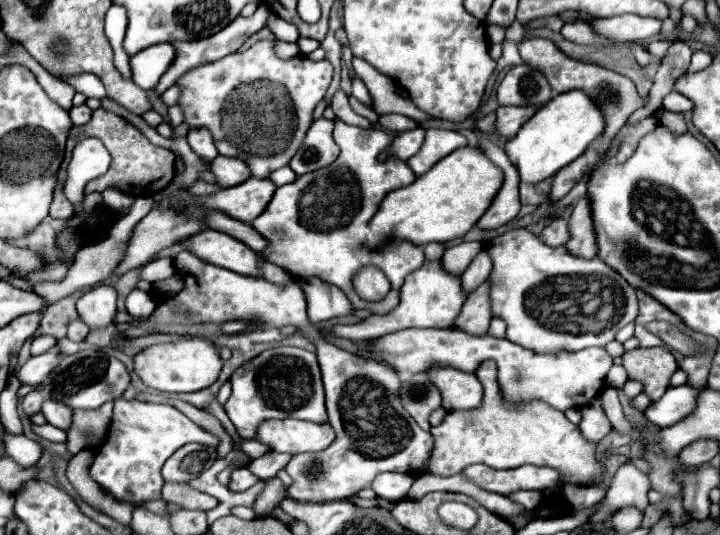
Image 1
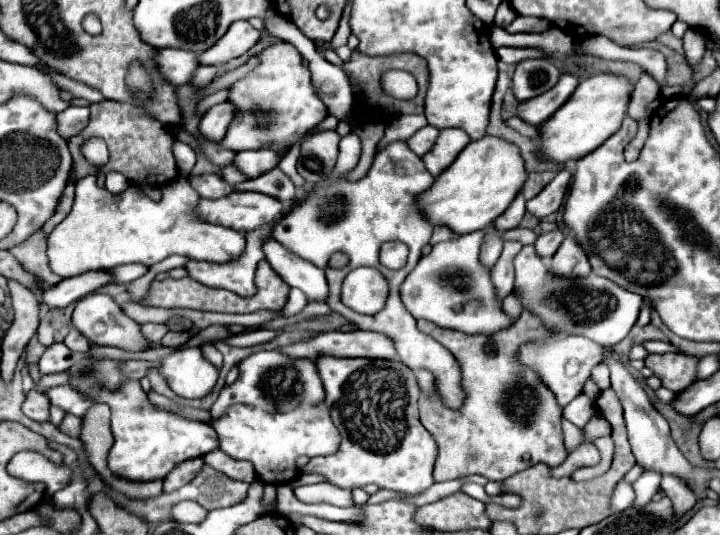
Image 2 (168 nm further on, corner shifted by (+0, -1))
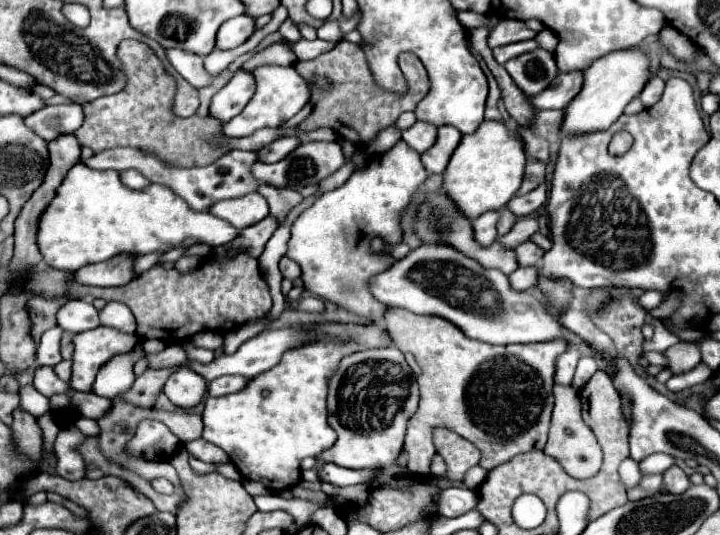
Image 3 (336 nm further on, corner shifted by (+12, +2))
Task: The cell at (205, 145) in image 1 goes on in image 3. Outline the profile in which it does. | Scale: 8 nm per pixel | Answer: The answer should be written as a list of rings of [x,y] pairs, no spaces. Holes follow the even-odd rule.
[[[240,70],[214,98],[210,104],[210,116],[216,116],[216,120],[228,122],[230,118],[238,116],[240,110],[252,100],[256,92],[256,80],[252,72]]]

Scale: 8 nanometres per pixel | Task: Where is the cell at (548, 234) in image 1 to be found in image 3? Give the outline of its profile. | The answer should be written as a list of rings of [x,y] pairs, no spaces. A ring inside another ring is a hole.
[[[524,242],[516,248],[516,260],[520,266],[540,266],[544,250],[534,242]]]

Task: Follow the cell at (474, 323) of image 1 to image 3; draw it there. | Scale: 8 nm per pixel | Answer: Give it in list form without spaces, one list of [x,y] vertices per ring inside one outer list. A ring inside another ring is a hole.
[[[522,218],[522,220],[518,220],[518,222],[514,224],[514,228],[512,228],[506,236],[502,236],[502,238],[498,238],[498,240],[500,240],[506,248],[516,248],[518,244],[530,240],[530,236],[536,234],[536,232],[538,232],[538,220],[536,220],[536,218]]]

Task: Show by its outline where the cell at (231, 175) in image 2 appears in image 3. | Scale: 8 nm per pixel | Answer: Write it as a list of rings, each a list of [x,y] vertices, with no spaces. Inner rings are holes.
[[[304,142],[304,144],[300,144],[300,148],[296,148],[294,152],[290,152],[284,160],[276,162],[276,164],[262,164],[262,162],[254,164],[252,174],[262,184],[270,184],[270,186],[276,186],[276,188],[298,190],[298,188],[308,186],[308,184],[318,184],[326,176],[334,174],[344,162],[346,162],[346,156],[344,156],[338,142]]]

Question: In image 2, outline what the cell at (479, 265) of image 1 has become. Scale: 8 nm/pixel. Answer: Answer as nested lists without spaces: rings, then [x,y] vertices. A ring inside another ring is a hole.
[[[488,227],[488,239],[484,239],[484,247],[480,249],[480,263],[484,267],[492,267],[500,257],[500,251],[502,251],[500,231],[496,231],[494,227]]]

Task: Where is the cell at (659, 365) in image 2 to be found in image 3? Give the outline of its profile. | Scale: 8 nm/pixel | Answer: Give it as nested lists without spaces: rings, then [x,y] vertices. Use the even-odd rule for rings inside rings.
[[[678,342],[676,346],[672,346],[670,350],[664,352],[670,360],[668,368],[674,372],[674,374],[684,374],[688,370],[692,370],[702,358],[700,358],[700,348],[698,344],[692,344],[692,342]]]

